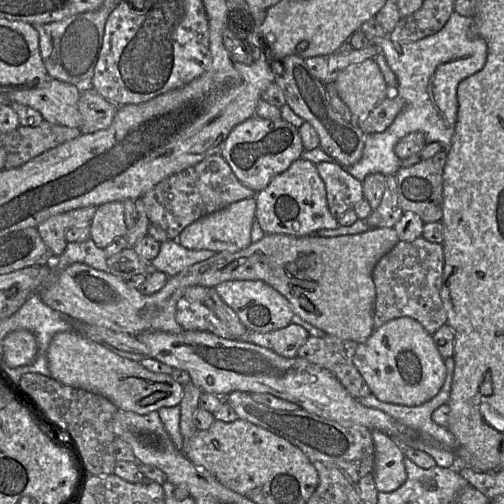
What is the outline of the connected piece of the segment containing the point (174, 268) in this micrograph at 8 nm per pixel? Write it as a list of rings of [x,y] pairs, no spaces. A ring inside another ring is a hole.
[[[169,239],[161,244],[158,255],[150,262],[151,270],[162,271],[170,278],[215,254],[207,249],[190,250],[179,244],[177,240]]]

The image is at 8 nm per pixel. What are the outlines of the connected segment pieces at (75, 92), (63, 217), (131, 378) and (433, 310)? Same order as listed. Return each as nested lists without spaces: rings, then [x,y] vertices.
[[[49,79],[40,86],[10,92],[9,101],[37,110],[44,121],[49,123],[79,128],[81,123],[78,110],[80,89],[73,84]]]
[[[95,206],[74,209],[51,216],[37,226],[42,240],[54,258],[60,256],[68,244],[65,239],[66,231],[72,227],[89,226],[96,210]]]
[[[76,331],[54,335],[45,356],[50,377],[68,386],[104,396],[122,411],[148,414],[163,407],[178,406],[183,397],[184,386],[171,375],[149,371],[139,362],[121,357]]]
[[[422,237],[409,242],[399,240],[379,259],[372,271],[376,290],[374,329],[404,316],[417,320],[431,335],[446,324],[447,313],[440,296],[443,269],[444,251],[441,244]]]

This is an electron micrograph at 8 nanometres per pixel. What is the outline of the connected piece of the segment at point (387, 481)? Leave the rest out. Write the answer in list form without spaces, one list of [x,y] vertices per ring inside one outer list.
[[[373,430],[375,449],[374,480],[378,491],[392,492],[402,486],[407,479],[404,465],[404,448],[386,433]]]

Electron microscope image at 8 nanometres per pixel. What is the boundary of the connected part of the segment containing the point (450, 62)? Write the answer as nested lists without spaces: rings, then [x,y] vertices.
[[[456,12],[452,13],[440,31],[417,41],[395,42],[388,37],[370,37],[370,40],[378,47],[397,78],[397,87],[395,90],[391,90],[389,97],[400,97],[404,101],[404,107],[384,132],[367,134],[361,159],[351,166],[344,167],[359,181],[363,181],[372,173],[382,173],[385,176],[395,175],[400,169],[402,161],[394,151],[395,145],[402,137],[411,132],[422,132],[428,143],[440,142],[446,149],[451,144],[457,121],[458,84],[480,71],[487,60],[487,43],[476,33],[473,17],[462,16]]]

